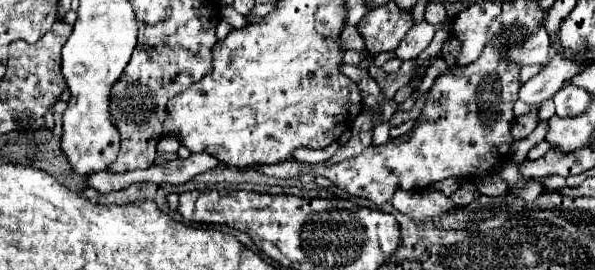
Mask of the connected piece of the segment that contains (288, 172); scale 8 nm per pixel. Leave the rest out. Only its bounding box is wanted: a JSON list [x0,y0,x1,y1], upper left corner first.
[252,41,520,207]

